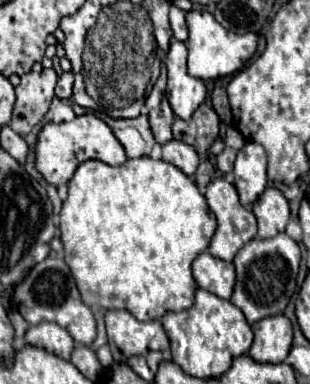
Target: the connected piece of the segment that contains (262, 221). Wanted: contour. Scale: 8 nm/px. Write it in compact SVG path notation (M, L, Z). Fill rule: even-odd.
M267 188L253 206L257 218L257 238L273 238L285 232L289 220L289 204L277 188Z

